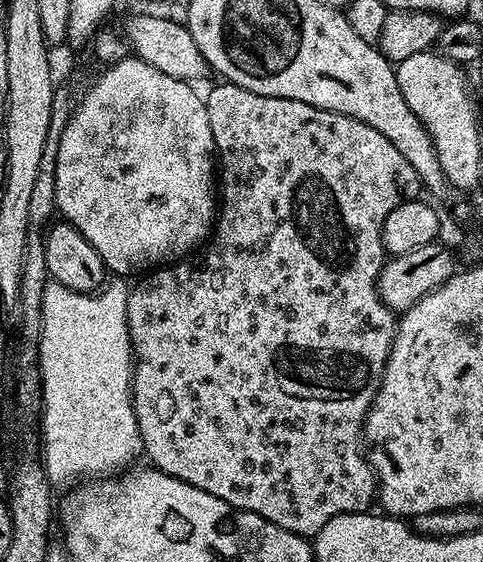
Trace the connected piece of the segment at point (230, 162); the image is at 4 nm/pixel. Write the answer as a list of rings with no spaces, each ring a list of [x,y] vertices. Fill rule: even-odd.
[[[221,81],[219,85],[214,87],[209,94],[206,94],[206,105],[208,115],[210,116],[210,132],[214,136],[215,153],[218,155],[218,194],[222,199],[222,205],[219,207],[218,217],[214,223],[214,233],[207,243],[207,246],[209,245],[208,251],[205,252],[198,264],[180,262],[145,273],[137,281],[141,282],[136,287],[133,285],[128,292],[126,316],[128,317],[128,331],[130,332],[134,355],[134,365],[132,367],[132,407],[136,413],[136,423],[140,429],[142,450],[145,455],[148,453],[149,459],[147,458],[147,461],[155,469],[162,471],[163,474],[174,476],[186,484],[194,484],[194,488],[202,488],[222,500],[232,498],[232,503],[252,502],[252,506],[264,506],[264,516],[272,514],[272,502],[280,502],[280,500],[346,500],[348,514],[359,514],[367,511],[371,507],[368,505],[371,502],[375,503],[378,498],[376,473],[373,472],[372,465],[368,463],[365,451],[362,449],[362,435],[364,433],[364,418],[368,415],[368,410],[372,406],[373,400],[376,399],[376,393],[384,375],[384,365],[390,356],[390,348],[396,335],[396,324],[398,321],[397,315],[380,299],[380,294],[376,291],[376,281],[386,261],[382,228],[384,227],[386,216],[390,216],[390,212],[394,208],[398,208],[398,204],[417,197],[416,190],[419,191],[421,189],[420,179],[416,177],[416,169],[404,159],[402,152],[398,152],[398,148],[394,148],[394,144],[390,144],[390,140],[386,140],[386,136],[382,136],[382,132],[370,128],[370,124],[362,124],[350,116],[342,116],[329,110],[314,108],[310,104],[302,104],[298,100],[275,98],[274,96],[258,96],[246,88],[236,86],[233,82]],[[292,486],[300,486],[300,498],[292,498]]]

